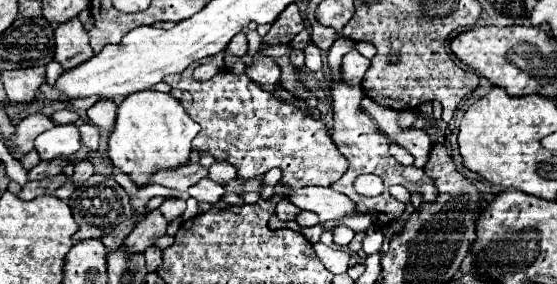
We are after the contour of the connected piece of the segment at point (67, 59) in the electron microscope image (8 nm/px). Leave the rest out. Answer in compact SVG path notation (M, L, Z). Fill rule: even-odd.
M77 16L55 28L55 60L61 62L63 70L75 68L91 56L93 50L89 46L89 34Z

